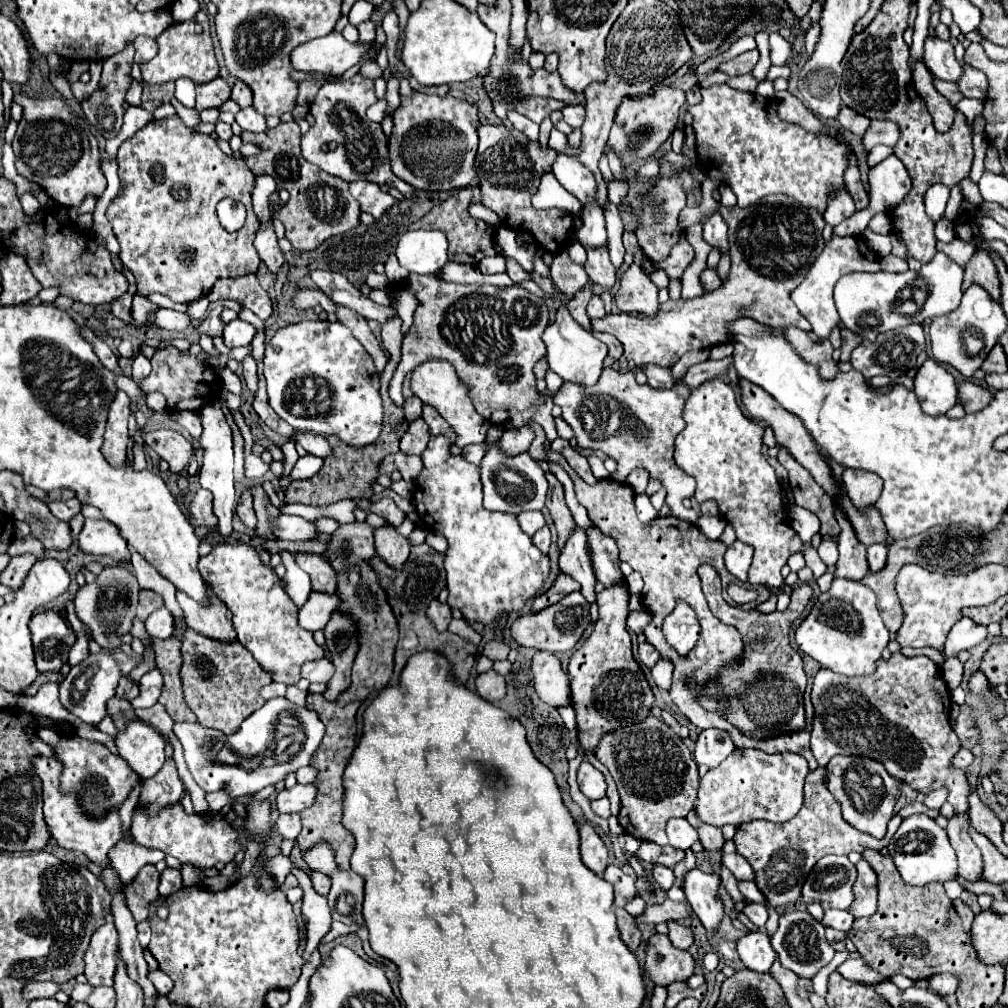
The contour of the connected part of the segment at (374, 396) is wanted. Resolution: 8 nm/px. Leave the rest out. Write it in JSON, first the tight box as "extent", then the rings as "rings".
{"extent":[264,321,382,445],"rings":[[[300,321],[286,325],[276,331],[276,335],[266,345],[264,353],[264,377],[268,383],[270,407],[294,429],[310,431],[318,435],[336,435],[348,445],[368,445],[374,443],[382,429],[382,399],[378,371],[372,357],[366,353],[362,343],[344,327],[332,321]]]}

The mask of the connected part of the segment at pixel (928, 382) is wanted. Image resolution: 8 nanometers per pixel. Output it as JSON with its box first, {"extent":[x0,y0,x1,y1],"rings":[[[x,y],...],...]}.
{"extent":[914,359,958,417],"rings":[[[926,359],[918,367],[914,377],[914,391],[922,411],[930,417],[946,415],[946,411],[950,411],[958,401],[954,377],[934,359]]]}

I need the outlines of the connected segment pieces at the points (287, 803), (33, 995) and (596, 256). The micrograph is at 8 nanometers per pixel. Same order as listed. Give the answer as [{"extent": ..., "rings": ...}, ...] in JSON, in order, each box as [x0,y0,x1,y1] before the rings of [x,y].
[{"extent":[276,783,316,813],"rings":[[[296,783],[290,789],[284,789],[278,793],[276,797],[276,805],[280,813],[300,813],[306,807],[310,807],[316,799],[316,785],[308,783],[308,785],[300,785]]]},{"extent":[22,981,58,1001],"rings":[[[38,981],[38,983],[28,983],[22,989],[22,997],[26,1001],[32,1001],[32,999],[40,999],[40,997],[54,997],[56,991],[58,991],[56,983],[52,983],[52,981]]]},{"extent":[584,247,618,289],"rings":[[[606,247],[588,249],[588,259],[584,263],[584,269],[586,269],[586,273],[588,273],[588,277],[590,277],[590,281],[594,285],[612,289],[616,285],[616,281],[618,281],[616,267],[610,263]]]}]

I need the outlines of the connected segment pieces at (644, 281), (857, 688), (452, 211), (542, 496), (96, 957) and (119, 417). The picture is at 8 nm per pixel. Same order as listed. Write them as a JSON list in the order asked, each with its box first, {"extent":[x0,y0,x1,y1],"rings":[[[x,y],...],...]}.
[{"extent":[614,263,658,317],"rings":[[[632,263],[620,277],[620,287],[614,295],[616,307],[622,313],[642,313],[654,317],[658,311],[658,289],[640,265]]]},{"extent":[810,653,970,813],"rings":[[[894,653],[888,661],[884,661],[884,659],[876,661],[876,671],[874,671],[872,675],[868,675],[868,677],[844,677],[844,675],[840,675],[840,673],[830,671],[830,669],[820,669],[818,675],[816,675],[816,679],[814,679],[814,687],[812,687],[812,703],[814,703],[814,719],[812,719],[812,731],[810,731],[810,735],[812,735],[810,745],[812,745],[812,753],[814,753],[814,757],[816,757],[816,761],[818,761],[820,767],[826,767],[828,761],[830,761],[834,755],[864,755],[864,757],[874,757],[876,761],[884,763],[884,767],[888,769],[888,773],[890,773],[892,777],[896,777],[896,779],[908,783],[912,789],[916,789],[916,791],[920,791],[920,793],[930,793],[930,791],[934,791],[934,789],[940,789],[940,787],[948,785],[948,791],[950,791],[948,803],[954,805],[956,813],[966,813],[966,811],[968,811],[968,787],[970,787],[970,785],[968,785],[968,779],[966,779],[964,771],[954,769],[952,763],[950,763],[952,757],[954,757],[954,755],[958,753],[958,749],[960,749],[960,739],[956,737],[956,733],[954,733],[954,729],[952,729],[952,725],[950,725],[950,721],[948,721],[948,715],[950,715],[950,691],[948,691],[944,679],[942,679],[940,667],[938,667],[930,657],[920,655],[920,657],[910,657],[910,659],[908,659],[908,657],[900,655],[900,653]]]},{"extent":[409,187,496,267],"rings":[[[472,187],[457,190],[448,200],[440,203],[438,207],[434,207],[426,217],[422,217],[420,221],[410,224],[409,229],[433,229],[444,231],[446,237],[448,237],[448,243],[450,243],[448,259],[454,261],[454,263],[474,265],[474,267],[476,267],[484,257],[488,257],[488,255],[496,255],[496,249],[494,249],[494,227],[486,225],[482,219],[472,217],[468,211],[468,206],[472,200]]]},{"extent":[480,443,548,513],"rings":[[[486,443],[486,455],[480,463],[482,471],[482,485],[484,485],[484,507],[488,511],[502,511],[502,513],[524,513],[524,511],[540,511],[546,503],[548,481],[544,469],[538,461],[534,461],[528,453],[518,453],[508,457],[498,443]]]},{"extent":[84,923,116,985],"rings":[[[104,923],[90,939],[84,957],[84,975],[90,985],[112,985],[116,971],[116,927]]]},{"extent":[102,391,130,467],"rings":[[[118,391],[108,413],[104,445],[102,445],[102,453],[112,467],[120,467],[126,461],[128,443],[130,443],[128,417],[130,417],[130,399],[124,391]]]}]

